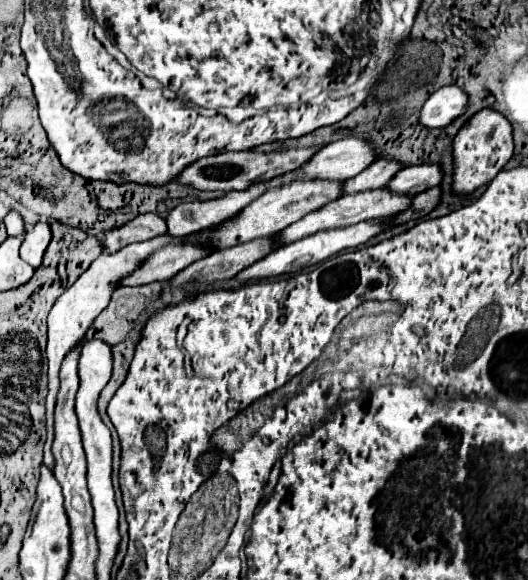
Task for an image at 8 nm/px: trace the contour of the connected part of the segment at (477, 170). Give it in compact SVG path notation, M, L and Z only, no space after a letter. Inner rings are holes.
M480 110L454 140L454 190L460 194L474 192L478 186L488 184L512 158L512 126L496 110Z

